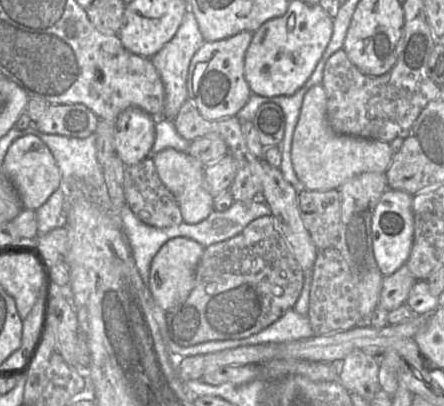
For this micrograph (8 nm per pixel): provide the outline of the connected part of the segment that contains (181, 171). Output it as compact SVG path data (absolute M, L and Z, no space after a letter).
M172 148L151 154L156 170L162 183L176 198L183 222L197 224L206 219L214 210L214 198L209 194L204 181L204 168L198 160L186 152L179 152Z

